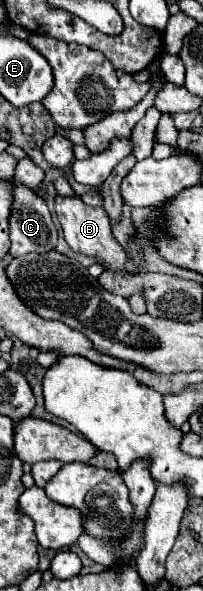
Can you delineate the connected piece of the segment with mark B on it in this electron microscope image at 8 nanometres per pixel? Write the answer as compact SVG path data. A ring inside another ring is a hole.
M58 195L56 197L56 215L58 215L58 221L62 225L66 243L70 245L72 251L94 257L96 263L100 263L106 271L116 271L116 273L126 271L128 257L126 257L122 245L114 239L110 217L108 217L108 213L104 209L84 205L80 201L80 197L62 197L62 195Z

